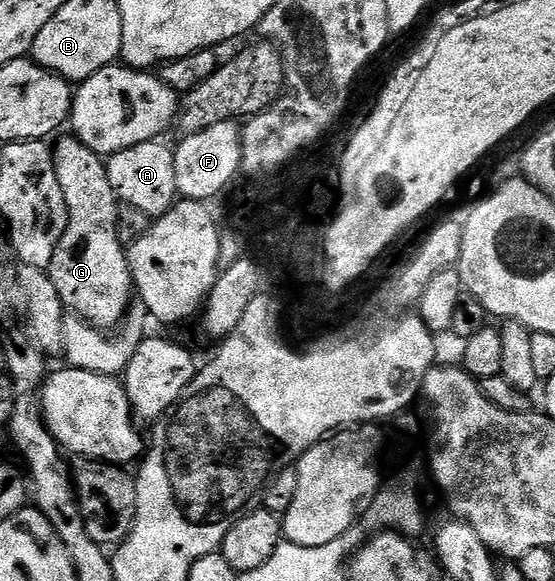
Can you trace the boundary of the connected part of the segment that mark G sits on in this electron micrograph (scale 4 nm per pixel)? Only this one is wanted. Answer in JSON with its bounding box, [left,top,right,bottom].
[49,136,133,332]

